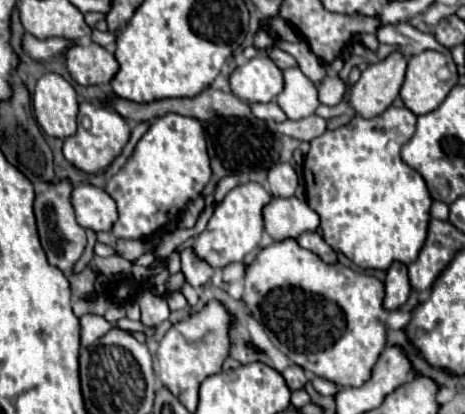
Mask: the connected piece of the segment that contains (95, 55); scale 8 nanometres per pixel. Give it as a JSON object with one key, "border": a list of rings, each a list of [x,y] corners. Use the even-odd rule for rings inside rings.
{"border":[[[76,44],[66,52],[66,68],[72,80],[82,86],[108,84],[118,72],[118,62],[100,44]]]}

